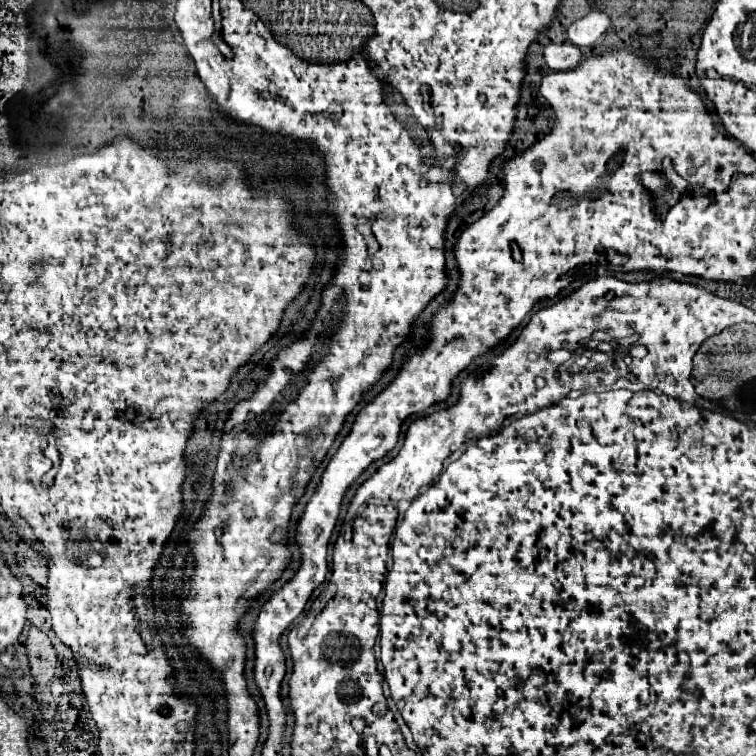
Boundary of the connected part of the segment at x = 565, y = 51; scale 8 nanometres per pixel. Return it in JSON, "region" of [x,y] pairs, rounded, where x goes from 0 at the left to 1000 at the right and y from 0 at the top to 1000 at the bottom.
{"region":[[[729,56],[724,65],[718,65],[718,73],[725,89],[731,94],[745,94],[763,89],[771,75],[767,65],[755,57],[735,58]]]}

